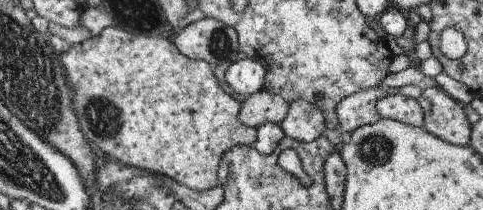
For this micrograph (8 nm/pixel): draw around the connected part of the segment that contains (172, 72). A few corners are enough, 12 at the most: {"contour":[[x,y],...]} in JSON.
{"contour":[[119,27],[61,53],[102,158],[199,192],[253,145],[207,62]]}

